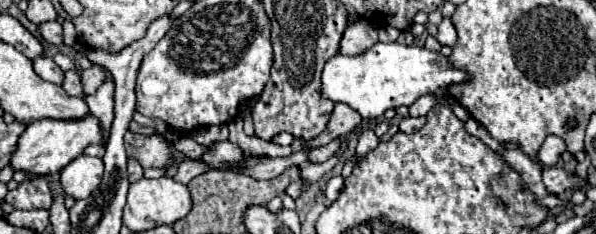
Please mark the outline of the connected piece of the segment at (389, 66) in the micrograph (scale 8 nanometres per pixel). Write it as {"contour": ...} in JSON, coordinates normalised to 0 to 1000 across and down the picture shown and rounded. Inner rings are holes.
{"contour":[[[633,179],[609,231],[599,239],[565,231],[552,248],[539,325],[539,410],[559,436],[586,444],[616,513],[643,496],[649,462],[666,462],[673,444],[686,453],[703,410],[720,393],[753,410],[750,368],[777,342],[784,342],[784,308],[760,291],[753,256],[737,222],[723,222],[703,197],[676,197],[666,179],[659,188]]]}

